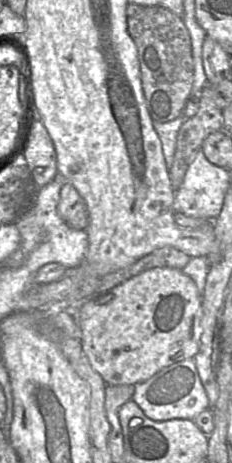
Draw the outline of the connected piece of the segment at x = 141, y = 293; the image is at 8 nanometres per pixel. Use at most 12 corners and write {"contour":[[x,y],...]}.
{"contour":[[144,271],[72,311],[107,386],[200,347],[202,296]]}

